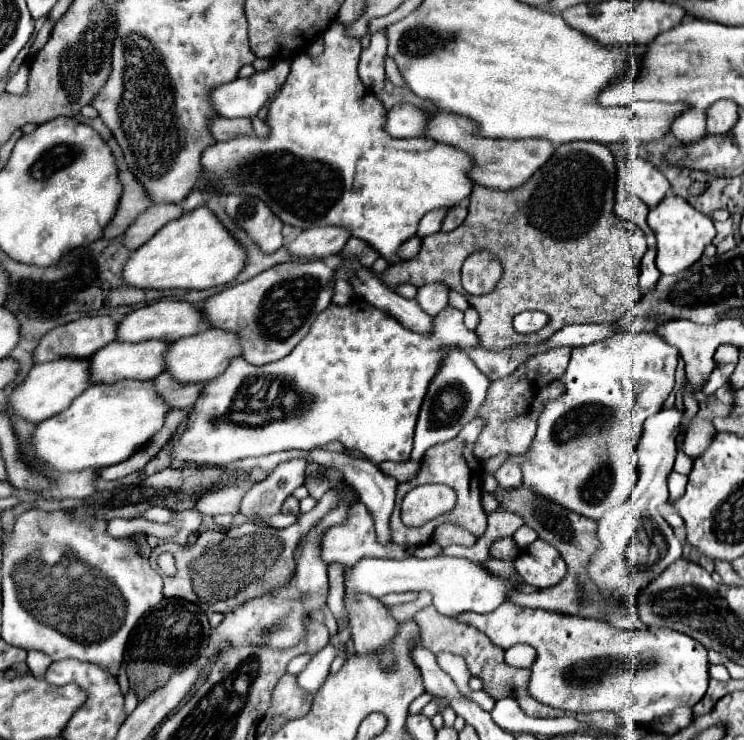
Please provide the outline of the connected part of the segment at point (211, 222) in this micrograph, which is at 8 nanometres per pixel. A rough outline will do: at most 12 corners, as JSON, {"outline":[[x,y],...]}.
{"outline":[[198,207],[124,265],[138,289],[210,289],[244,269],[244,249]]}

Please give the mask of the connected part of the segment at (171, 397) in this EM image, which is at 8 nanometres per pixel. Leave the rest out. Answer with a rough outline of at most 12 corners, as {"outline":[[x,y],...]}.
{"outline":[[170,375],[154,379],[158,395],[172,409],[194,405],[202,385],[174,383]]}

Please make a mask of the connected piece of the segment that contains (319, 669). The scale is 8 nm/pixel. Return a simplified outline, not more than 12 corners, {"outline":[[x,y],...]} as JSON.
{"outline":[[326,645],[296,675],[310,695],[324,683],[336,647]]}

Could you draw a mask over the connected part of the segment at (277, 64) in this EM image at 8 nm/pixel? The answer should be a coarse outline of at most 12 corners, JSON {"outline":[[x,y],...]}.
{"outline":[[288,61],[210,91],[222,117],[252,117],[286,81]]}

